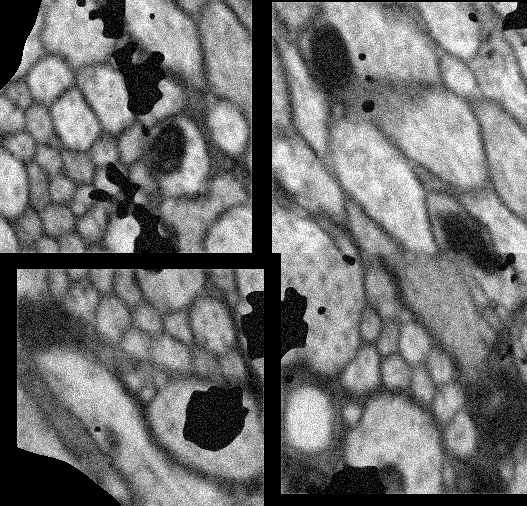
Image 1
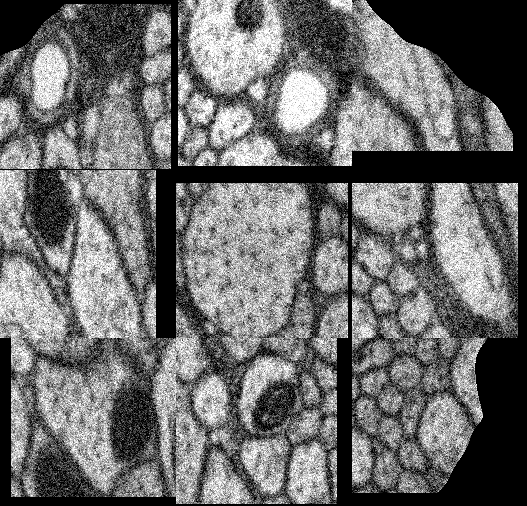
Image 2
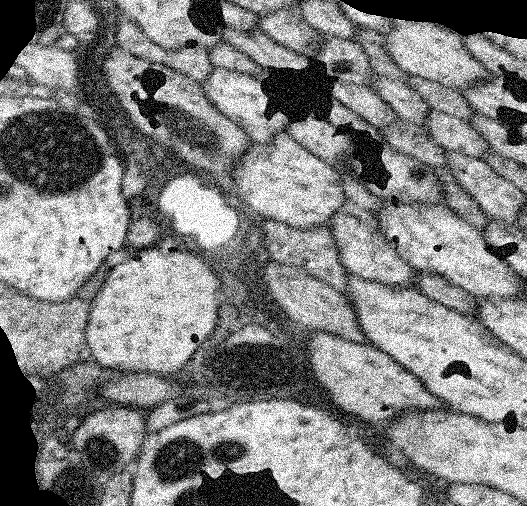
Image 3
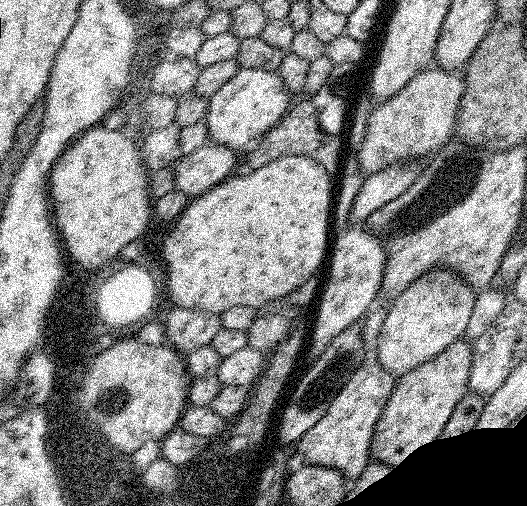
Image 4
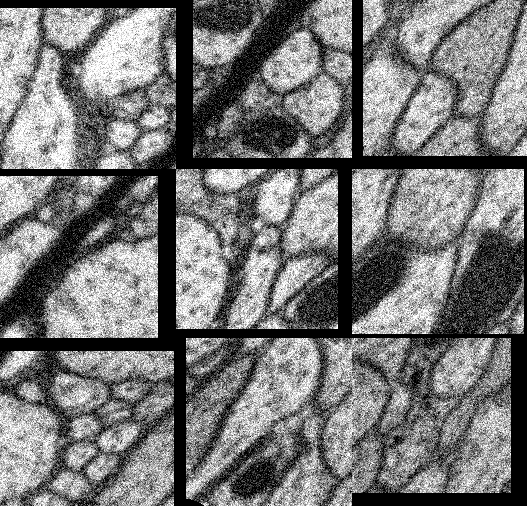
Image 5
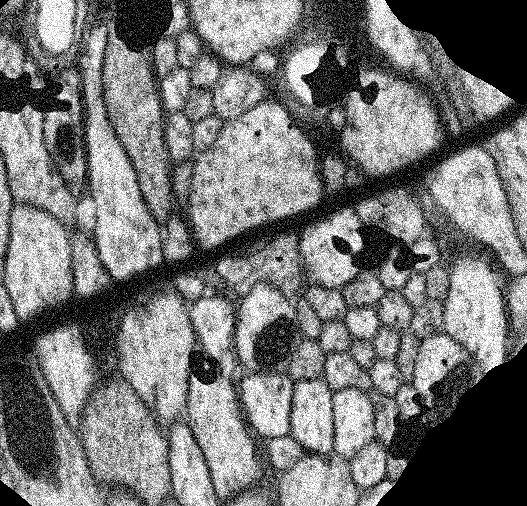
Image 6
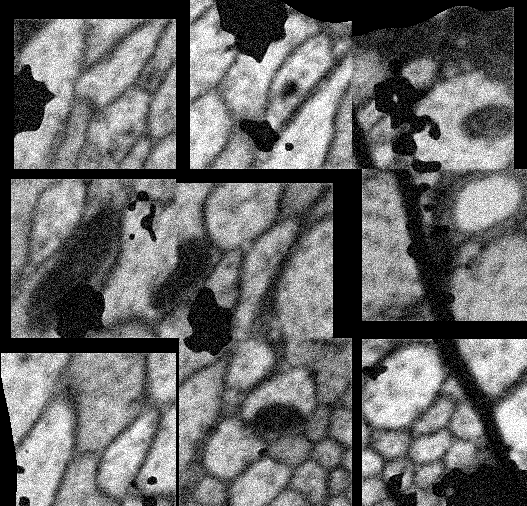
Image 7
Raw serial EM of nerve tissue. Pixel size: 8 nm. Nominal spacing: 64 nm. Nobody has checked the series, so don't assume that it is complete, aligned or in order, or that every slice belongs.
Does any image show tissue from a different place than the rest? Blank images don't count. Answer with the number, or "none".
3

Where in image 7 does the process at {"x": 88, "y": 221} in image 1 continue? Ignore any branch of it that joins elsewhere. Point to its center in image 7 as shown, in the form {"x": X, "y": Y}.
{"x": 393, "y": 443}

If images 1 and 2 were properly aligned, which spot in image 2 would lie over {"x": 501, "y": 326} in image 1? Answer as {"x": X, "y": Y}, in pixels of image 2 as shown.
{"x": 77, "y": 120}

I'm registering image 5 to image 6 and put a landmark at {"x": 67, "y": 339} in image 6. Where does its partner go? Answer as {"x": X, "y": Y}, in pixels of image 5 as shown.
{"x": 398, "y": 300}

